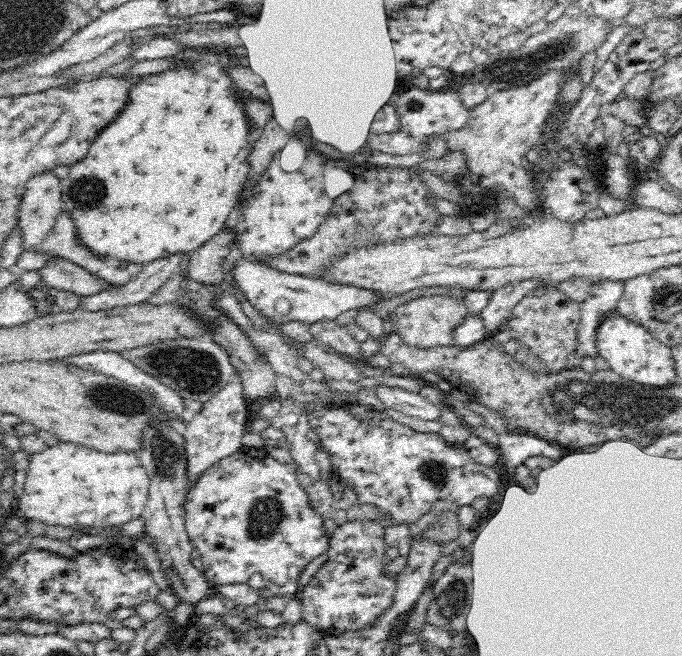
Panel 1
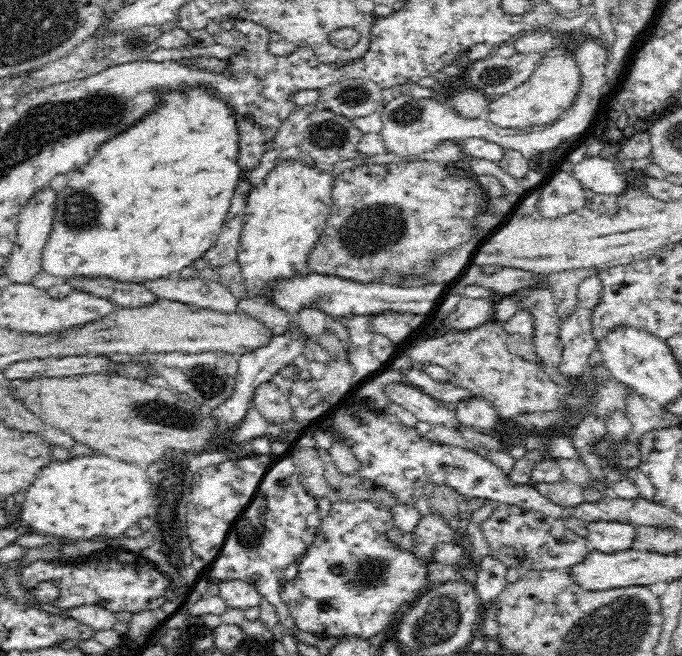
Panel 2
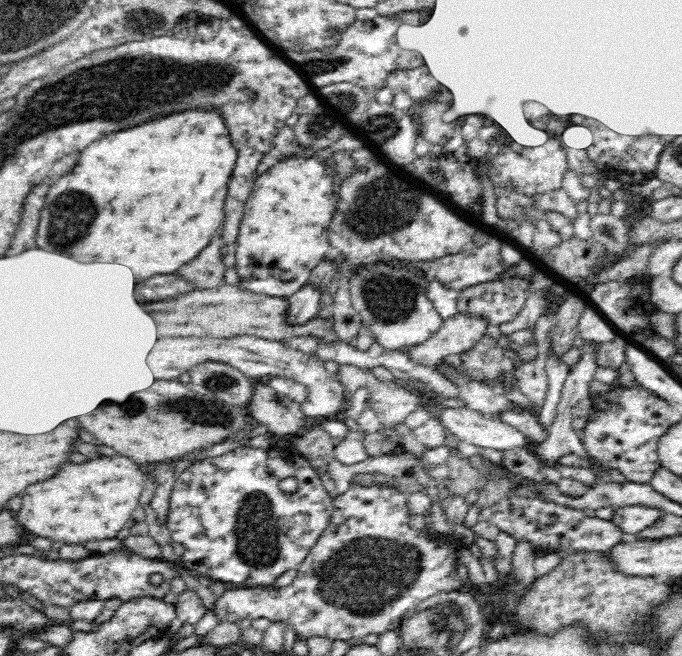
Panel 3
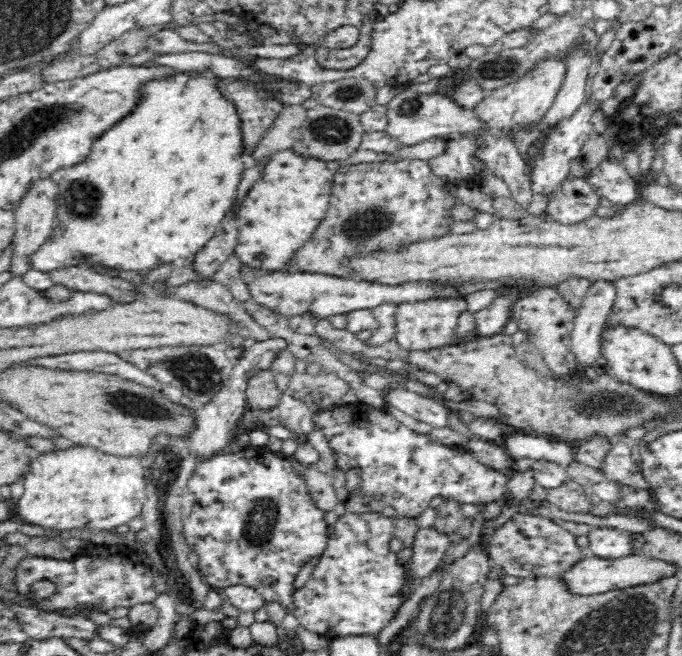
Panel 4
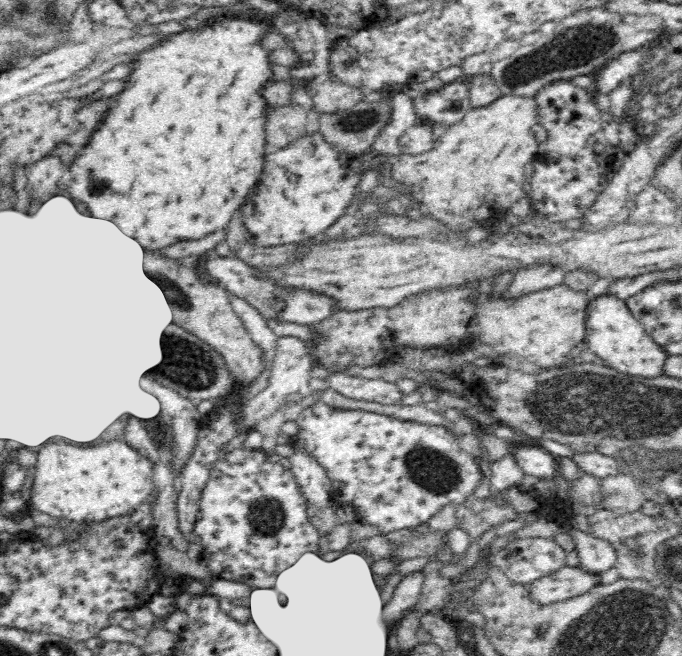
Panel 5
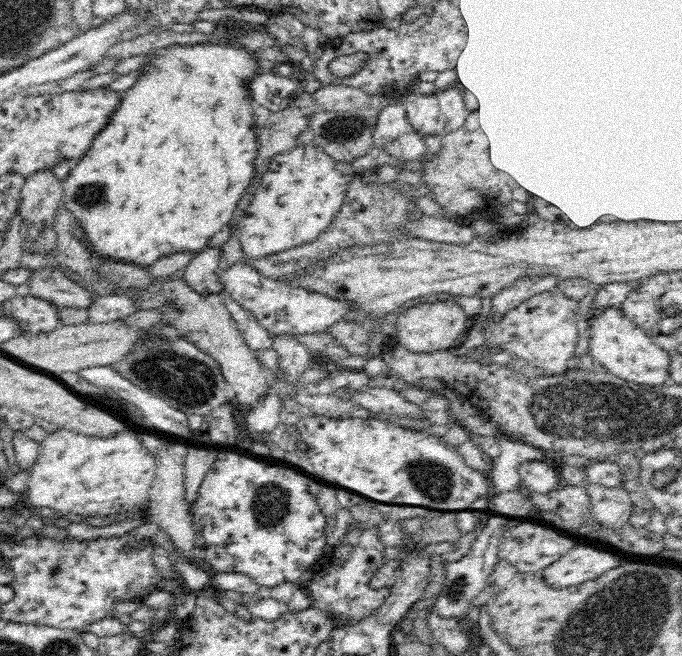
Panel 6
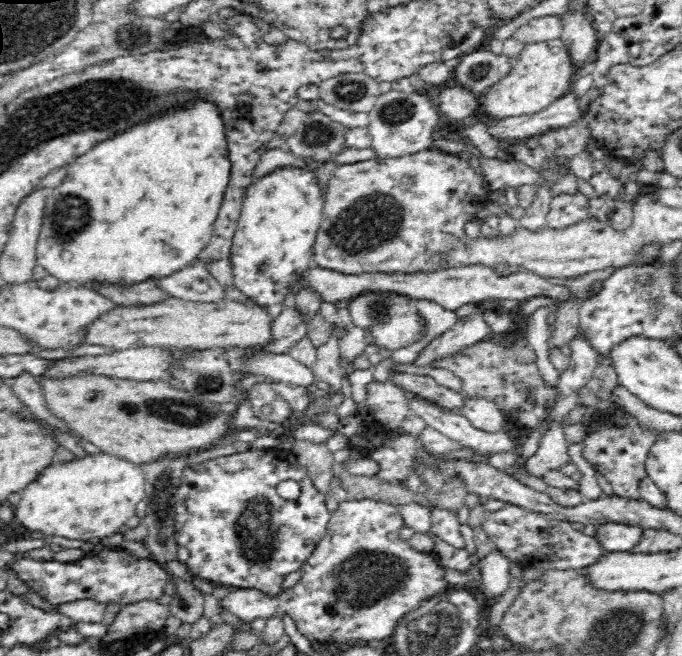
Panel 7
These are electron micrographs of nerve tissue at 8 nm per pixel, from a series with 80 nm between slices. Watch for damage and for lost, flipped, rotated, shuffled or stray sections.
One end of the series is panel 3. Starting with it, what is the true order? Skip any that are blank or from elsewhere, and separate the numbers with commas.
3, 7, 2, 4, 1, 6, 5

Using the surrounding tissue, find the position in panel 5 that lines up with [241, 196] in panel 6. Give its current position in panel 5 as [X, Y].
[242, 192]

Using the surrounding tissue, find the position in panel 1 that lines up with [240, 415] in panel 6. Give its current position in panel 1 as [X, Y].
[245, 400]

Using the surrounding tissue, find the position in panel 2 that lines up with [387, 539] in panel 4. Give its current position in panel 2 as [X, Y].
[381, 534]

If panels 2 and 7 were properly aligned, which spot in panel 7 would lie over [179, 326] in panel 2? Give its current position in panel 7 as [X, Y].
[175, 322]

